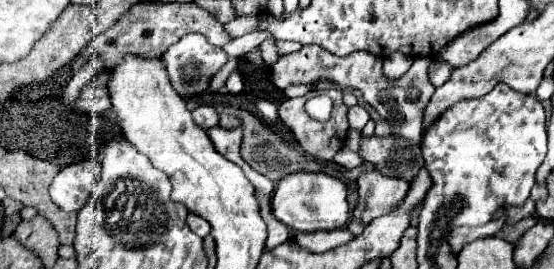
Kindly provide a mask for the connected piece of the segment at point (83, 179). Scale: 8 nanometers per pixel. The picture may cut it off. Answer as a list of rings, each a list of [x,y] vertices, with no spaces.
[[[82,161],[76,165],[68,165],[54,177],[50,185],[50,197],[66,213],[80,211],[86,205],[98,179],[100,161]]]

